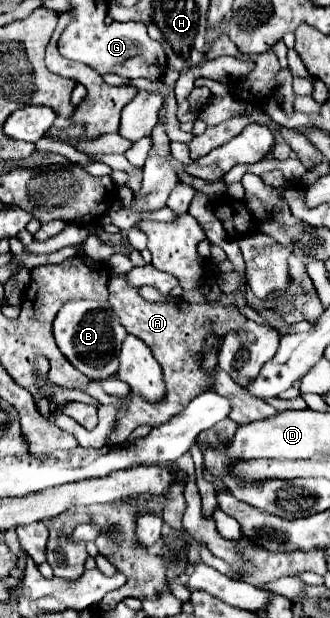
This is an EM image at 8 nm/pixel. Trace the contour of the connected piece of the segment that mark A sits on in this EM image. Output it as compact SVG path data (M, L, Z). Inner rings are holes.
M111 276L111 280L109 280L111 310L117 314L121 326L129 334L135 334L153 350L155 360L163 368L163 382L165 382L167 392L159 402L147 402L139 396L129 396L125 410L119 414L115 426L109 434L107 446L125 442L129 438L129 434L141 424L157 426L161 422L167 422L169 418L179 414L179 410L183 410L183 406L187 406L187 402L191 402L191 398L195 398L195 394L205 392L213 386L213 376L203 374L199 368L199 354L203 350L203 340L211 332L215 332L217 336L223 338L227 334L227 330L239 328L245 322L245 318L237 312L235 306L223 306L219 302L219 298L223 294L219 290L219 286L209 282L209 284L203 284L201 292L205 296L203 304L147 302L145 298L139 296L137 288L129 288L125 284L123 276Z

